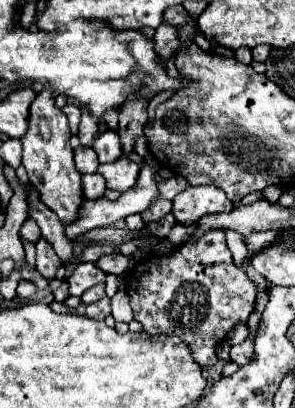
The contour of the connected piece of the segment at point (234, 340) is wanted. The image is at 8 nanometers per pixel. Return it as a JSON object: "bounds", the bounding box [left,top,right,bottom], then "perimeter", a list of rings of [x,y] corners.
{"bounds":[228,324,248,344],"perimeter":[[[238,324],[230,334],[228,334],[228,342],[230,344],[240,344],[240,342],[244,342],[246,340],[246,336],[248,336],[248,326],[246,324]]]}

